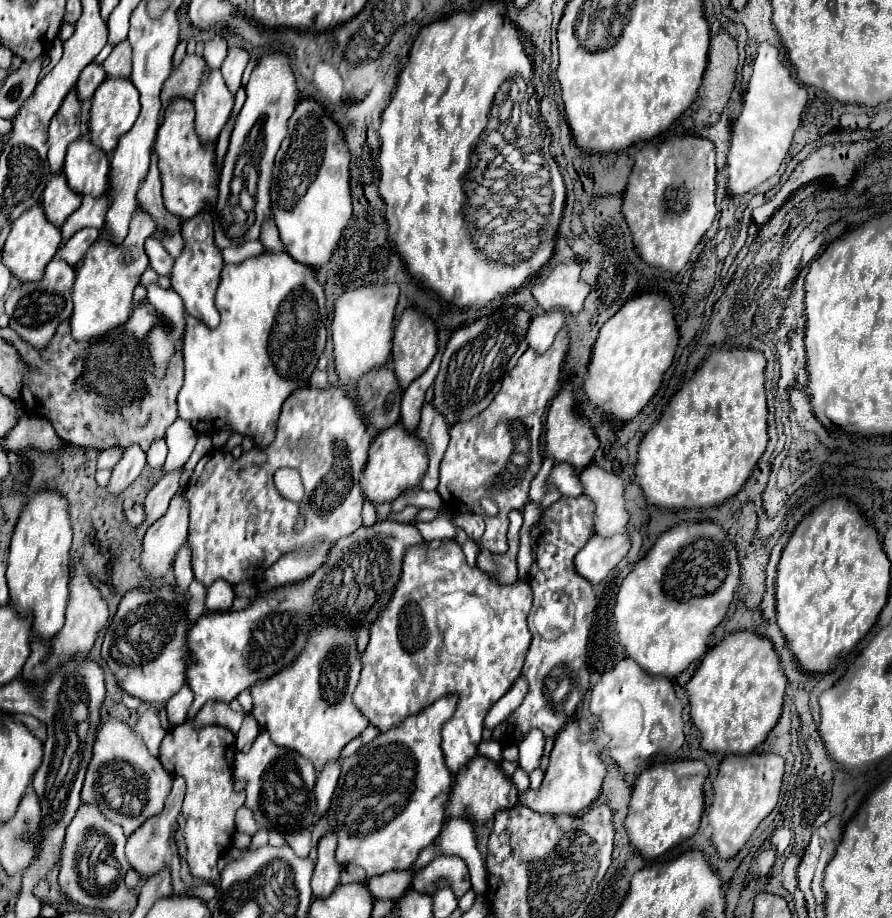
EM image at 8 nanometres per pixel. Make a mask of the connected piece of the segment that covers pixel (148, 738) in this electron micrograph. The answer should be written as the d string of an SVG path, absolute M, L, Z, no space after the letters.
M149 708L145 714L139 716L133 728L135 728L135 734L141 738L141 742L147 746L147 750L151 752L151 756L157 756L161 740L167 734L167 730L161 726L157 710Z

